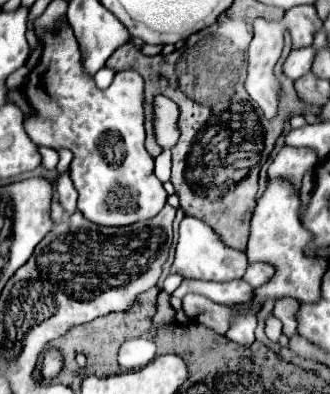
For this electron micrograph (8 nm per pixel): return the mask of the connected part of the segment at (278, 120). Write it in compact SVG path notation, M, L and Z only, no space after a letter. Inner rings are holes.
M123 45L107 61L107 67L123 71L125 63L131 63L129 67L141 73L145 79L145 129L147 129L145 147L151 157L157 157L163 151L155 141L153 133L153 99L157 95L165 95L171 101L175 101L179 107L181 135L175 147L171 149L173 153L171 183L175 187L175 193L179 195L183 213L209 223L227 245L245 253L249 239L249 221L255 209L259 171L267 161L269 153L273 151L279 135L283 133L285 121L291 119L291 109L283 107L283 111L279 111L279 115L273 121L267 121L263 117L261 107L253 99L249 99L245 87L237 89L231 99L219 101L215 105L191 103L191 99L187 99L187 95L183 95L177 85L175 77L177 57L173 55L145 57L137 47Z

